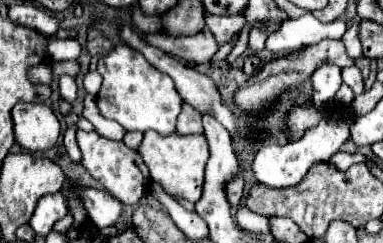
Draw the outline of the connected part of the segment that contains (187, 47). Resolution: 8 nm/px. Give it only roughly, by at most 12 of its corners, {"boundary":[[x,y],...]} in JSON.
{"boundary":[[209,28],[195,36],[143,36],[171,56],[205,64],[219,50]]}

